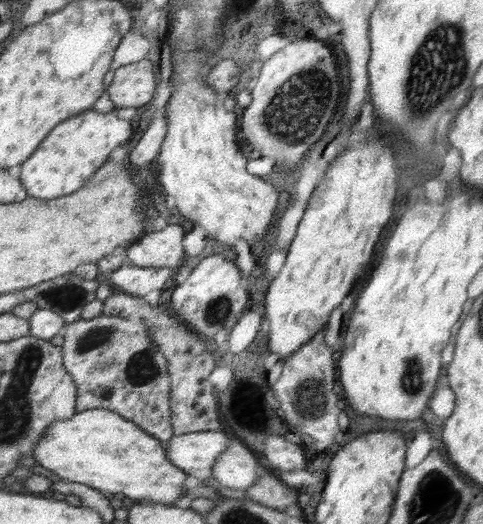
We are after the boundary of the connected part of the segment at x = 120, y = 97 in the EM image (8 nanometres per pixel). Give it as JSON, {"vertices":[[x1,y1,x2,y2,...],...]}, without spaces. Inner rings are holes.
{"vertices":[[146,58,118,68,106,92,115,109,120,109,129,106,142,108,142,104,146,104,154,96,154,90,154,66,150,64,150,58]]}

